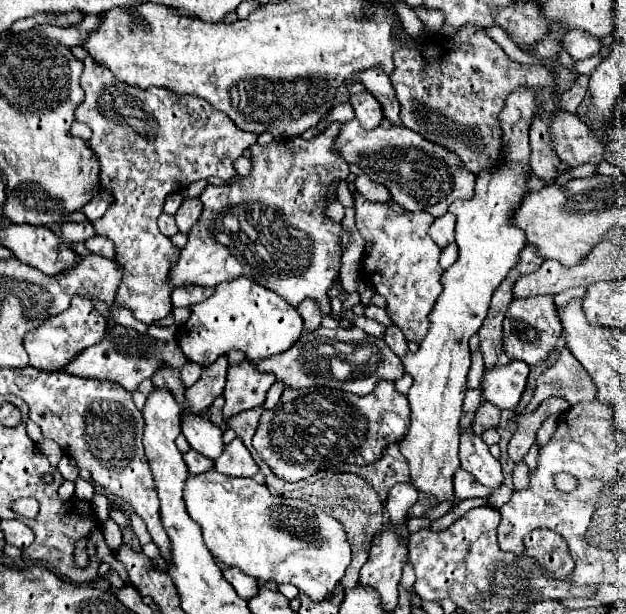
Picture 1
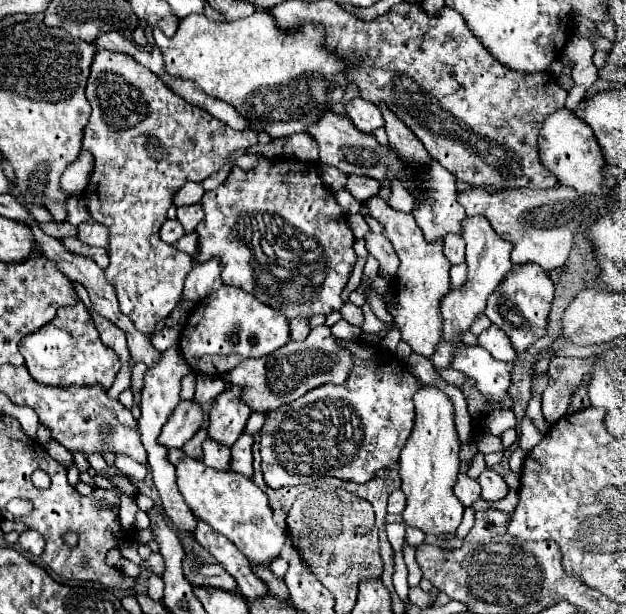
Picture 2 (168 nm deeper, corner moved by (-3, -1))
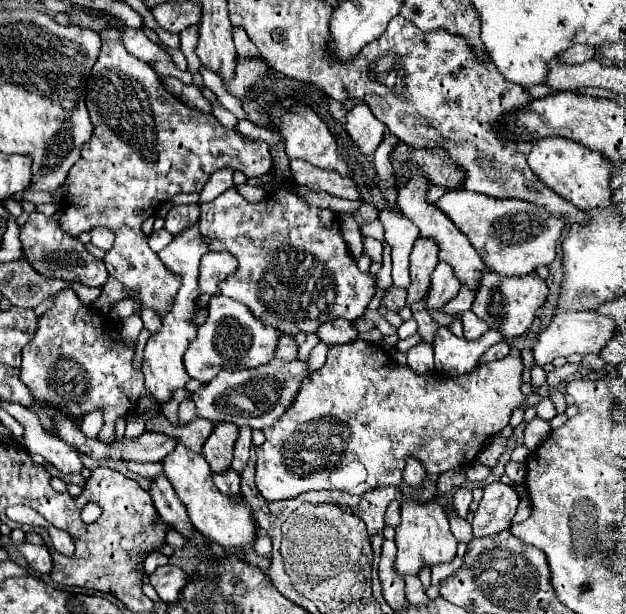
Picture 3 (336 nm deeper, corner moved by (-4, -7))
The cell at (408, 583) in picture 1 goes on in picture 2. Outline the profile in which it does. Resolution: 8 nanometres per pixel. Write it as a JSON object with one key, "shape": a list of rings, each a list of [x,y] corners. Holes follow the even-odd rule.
{"shape":[[[394,490],[388,498],[388,512],[390,514],[402,514],[406,506],[406,494],[402,490]]]}

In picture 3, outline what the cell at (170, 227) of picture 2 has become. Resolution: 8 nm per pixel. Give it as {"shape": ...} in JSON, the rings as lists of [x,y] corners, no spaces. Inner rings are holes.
{"shape":[[[163,228],[163,230],[153,230],[153,234],[149,236],[149,248],[153,250],[153,252],[159,252],[159,250],[163,250],[169,242],[173,240],[173,236]]]}

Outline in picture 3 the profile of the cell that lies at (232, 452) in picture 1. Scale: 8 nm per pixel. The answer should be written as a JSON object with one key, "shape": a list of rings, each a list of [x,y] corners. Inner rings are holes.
{"shape":[[[241,426],[239,428],[239,436],[235,440],[235,448],[233,448],[233,462],[231,468],[235,472],[241,472],[249,460],[249,450],[251,450],[251,428],[249,426]]]}

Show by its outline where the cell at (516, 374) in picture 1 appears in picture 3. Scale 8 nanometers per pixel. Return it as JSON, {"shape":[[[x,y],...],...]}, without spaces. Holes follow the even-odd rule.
{"shape":[[[439,328],[433,338],[435,368],[443,376],[461,376],[479,366],[483,350],[501,342],[503,334],[499,330],[487,330],[479,340],[465,340],[451,334],[449,328]]]}

